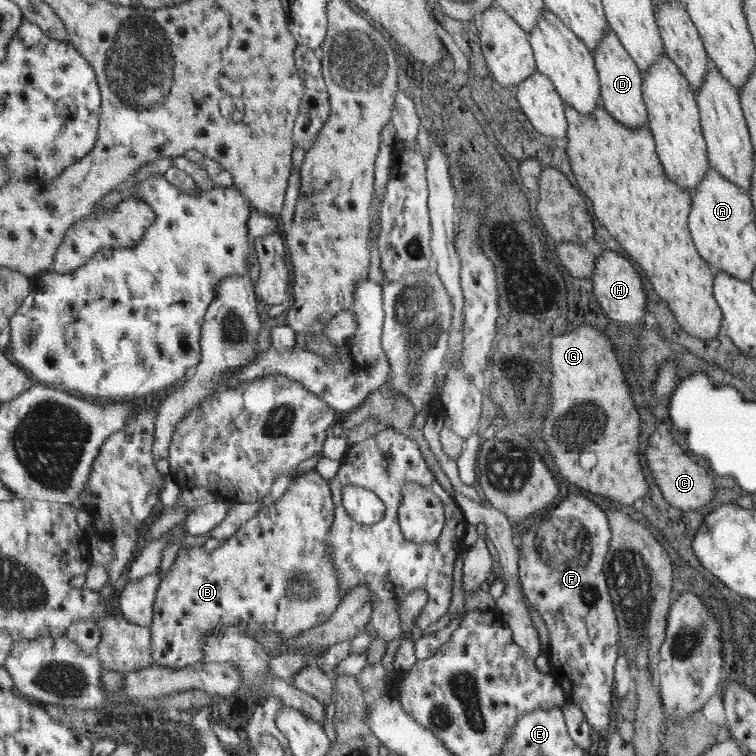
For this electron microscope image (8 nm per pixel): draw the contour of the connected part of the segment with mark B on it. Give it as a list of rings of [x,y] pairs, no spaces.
[[[310,471],[306,474],[294,477],[287,486],[284,494],[277,499],[273,506],[262,508],[251,520],[248,520],[239,528],[238,532],[227,541],[223,542],[217,549],[207,552],[205,548],[189,548],[178,552],[171,570],[163,577],[159,585],[158,598],[154,606],[153,626],[153,664],[161,667],[171,667],[182,669],[203,660],[203,643],[205,639],[219,631],[219,627],[227,625],[229,627],[242,627],[245,631],[253,634],[257,630],[263,632],[278,633],[284,640],[299,637],[303,631],[319,626],[331,619],[331,615],[337,612],[339,605],[343,602],[339,594],[339,572],[334,567],[330,558],[331,548],[327,544],[327,537],[331,534],[335,520],[335,502],[331,496],[329,482],[319,472]]]

